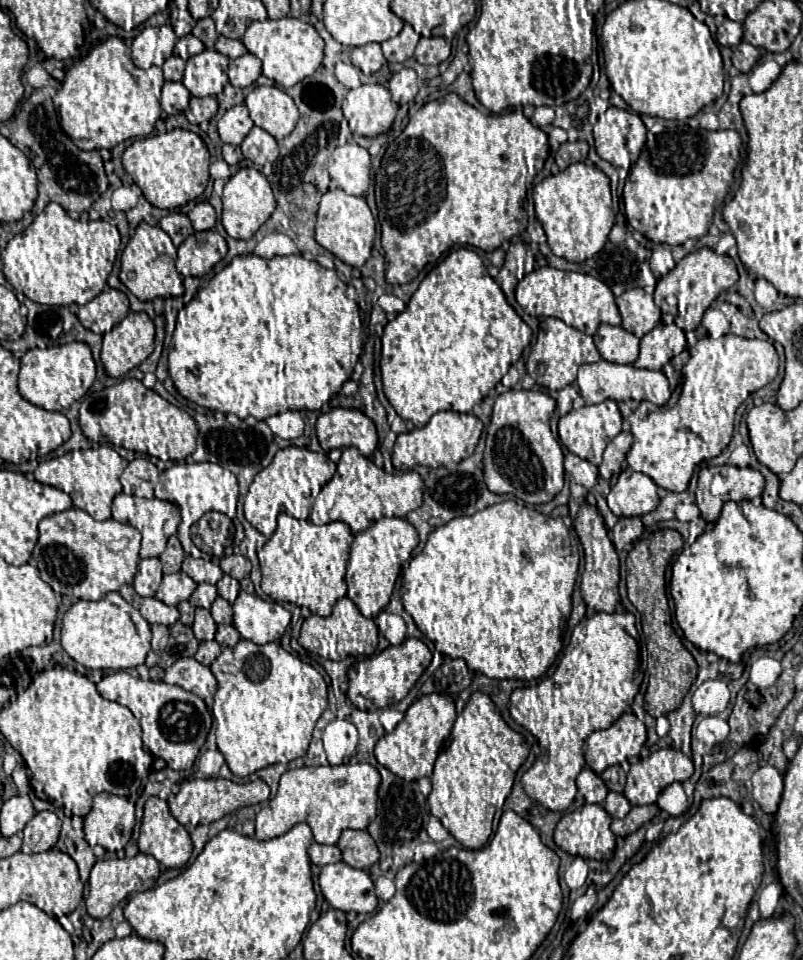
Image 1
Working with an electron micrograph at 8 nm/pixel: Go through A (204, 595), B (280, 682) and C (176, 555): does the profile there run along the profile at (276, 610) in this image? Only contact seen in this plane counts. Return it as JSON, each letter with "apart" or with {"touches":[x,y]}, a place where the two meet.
{"A":"apart","B":{"touches":[257,643]},"C":"apart"}

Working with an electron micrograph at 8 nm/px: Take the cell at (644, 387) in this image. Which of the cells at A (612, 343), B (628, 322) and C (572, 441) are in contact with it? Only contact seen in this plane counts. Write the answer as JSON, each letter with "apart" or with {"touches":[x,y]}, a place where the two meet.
{"A":{"touches":[615,362]},"B":"apart","C":{"touches":[600,402]}}

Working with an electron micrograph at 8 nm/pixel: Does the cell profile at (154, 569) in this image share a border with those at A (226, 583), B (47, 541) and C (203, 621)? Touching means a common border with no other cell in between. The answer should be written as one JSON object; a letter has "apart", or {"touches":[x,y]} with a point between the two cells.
{"A":"apart","B":{"touches":[135,571]},"C":"apart"}

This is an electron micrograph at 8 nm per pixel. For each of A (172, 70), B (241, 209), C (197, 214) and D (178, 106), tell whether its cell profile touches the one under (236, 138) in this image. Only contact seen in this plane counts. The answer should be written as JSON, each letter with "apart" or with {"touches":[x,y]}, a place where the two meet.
{"A":"apart","B":"apart","C":"apart","D":"apart"}

